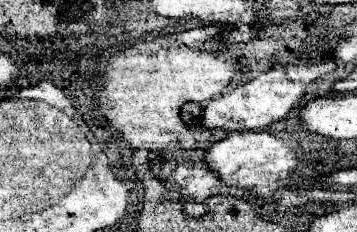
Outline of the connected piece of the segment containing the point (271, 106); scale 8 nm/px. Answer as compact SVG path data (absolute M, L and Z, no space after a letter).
M316 60L316 64L304 62L304 64L286 64L274 70L268 70L260 74L258 78L234 88L230 94L222 94L208 102L202 114L202 126L204 128L222 128L226 132L242 132L242 130L262 130L264 126L282 120L296 104L296 100L302 98L306 92L306 86L324 74L330 74L336 68L336 64L328 64L328 60Z

